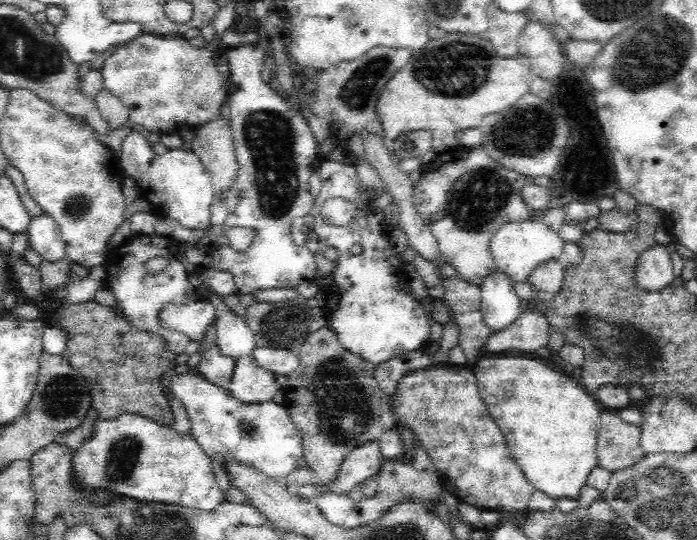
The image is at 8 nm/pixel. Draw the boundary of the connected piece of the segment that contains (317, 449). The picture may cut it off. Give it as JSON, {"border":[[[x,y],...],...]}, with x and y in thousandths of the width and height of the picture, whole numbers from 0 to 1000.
{"border":[[[459,607],[448,615],[433,644],[428,648],[430,678],[413,696],[413,719],[407,722],[407,756],[413,759],[425,796],[430,800],[433,822],[436,822],[436,848],[433,863],[451,874],[448,896],[453,900],[476,900],[479,889],[485,889],[488,859],[494,856],[494,844],[528,819],[545,815],[557,796],[571,796],[568,763],[560,752],[560,733],[545,722],[537,685],[539,678],[502,648],[496,648],[482,615],[476,607]]]}

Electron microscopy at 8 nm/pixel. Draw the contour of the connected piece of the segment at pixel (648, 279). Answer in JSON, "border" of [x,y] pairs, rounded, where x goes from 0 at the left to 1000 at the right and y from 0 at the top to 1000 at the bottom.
{"border":[[[935,456],[924,470],[918,470],[912,485],[912,526],[924,537],[950,537],[967,522],[967,504],[964,504],[964,481],[961,481],[964,459],[961,456]]]}

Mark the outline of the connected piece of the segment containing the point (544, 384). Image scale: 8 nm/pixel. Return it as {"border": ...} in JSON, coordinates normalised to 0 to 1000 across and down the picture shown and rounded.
{"border":[[[686,663],[674,685],[686,700],[689,733],[717,789],[740,863],[749,870],[752,885],[766,900],[766,907],[783,911],[792,926],[832,926],[832,907],[841,900],[844,881],[858,863],[858,789],[867,756],[838,722],[838,715],[832,715],[826,693],[809,696],[783,678],[780,667],[760,663]]]}

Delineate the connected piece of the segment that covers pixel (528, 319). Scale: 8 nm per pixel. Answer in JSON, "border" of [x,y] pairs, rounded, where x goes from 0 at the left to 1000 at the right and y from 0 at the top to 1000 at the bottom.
{"border":[[[769,570],[749,578],[737,600],[723,611],[706,615],[694,648],[703,652],[766,652],[772,644],[783,644],[789,622],[789,596],[786,589],[772,578]]]}

